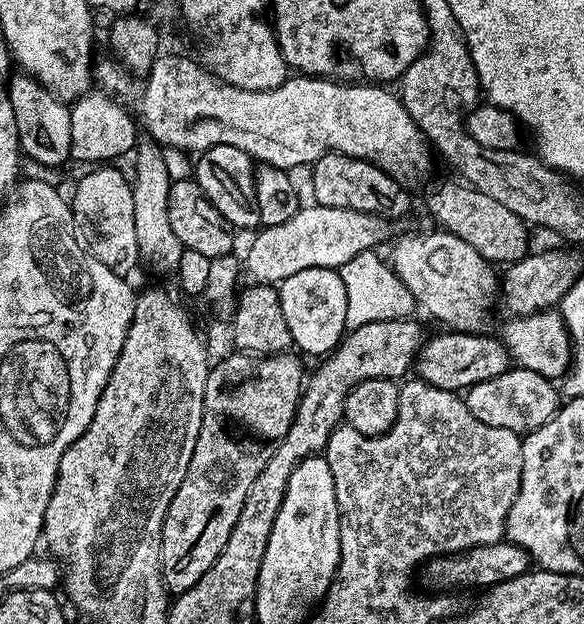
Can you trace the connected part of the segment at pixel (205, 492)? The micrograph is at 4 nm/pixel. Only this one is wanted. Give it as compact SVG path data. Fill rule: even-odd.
M233 351L233 356L228 356L225 360L220 360L211 365L208 369L206 378L206 394L204 395L204 409L202 410L202 426L198 430L198 442L194 442L194 454L190 458L190 466L186 470L186 478L182 478L182 486L178 486L178 494L170 502L166 510L166 518L162 522L162 546L160 547L160 569L164 571L164 583L172 594L179 594L190 590L214 566L218 554L226 546L226 538L230 538L230 530L234 530L234 522L238 522L238 514L242 514L242 502L246 502L246 494L250 494L250 486L254 486L254 478L262 474L262 466L270 462L270 454L282 442L282 438L288 432L288 427L292 424L293 418L296 417L296 407L300 404L302 389L306 384L306 373L300 365L301 357L292 356L288 352L278 352L275 356L258 356L250 352Z

